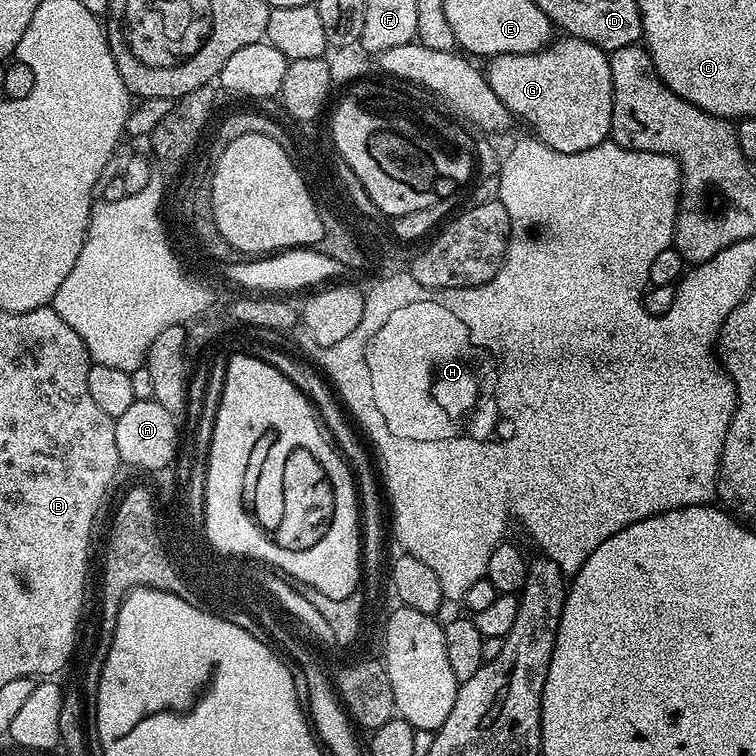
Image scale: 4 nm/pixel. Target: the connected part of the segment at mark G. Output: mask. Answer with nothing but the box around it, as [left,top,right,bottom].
[486,35,612,154]

